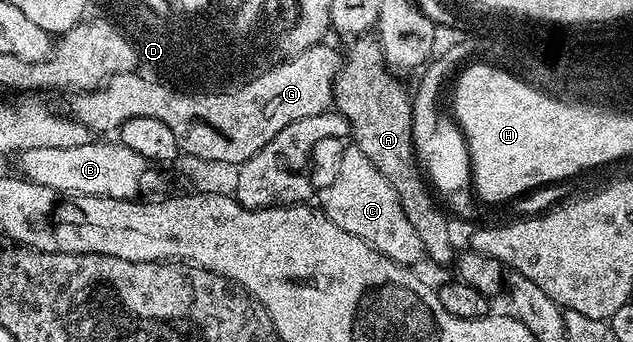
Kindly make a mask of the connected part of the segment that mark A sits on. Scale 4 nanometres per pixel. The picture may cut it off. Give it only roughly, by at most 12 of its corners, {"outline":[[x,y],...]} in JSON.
{"outline":[[377,38],[343,52],[333,104],[391,182],[422,253],[455,260],[413,146],[413,101]]}

